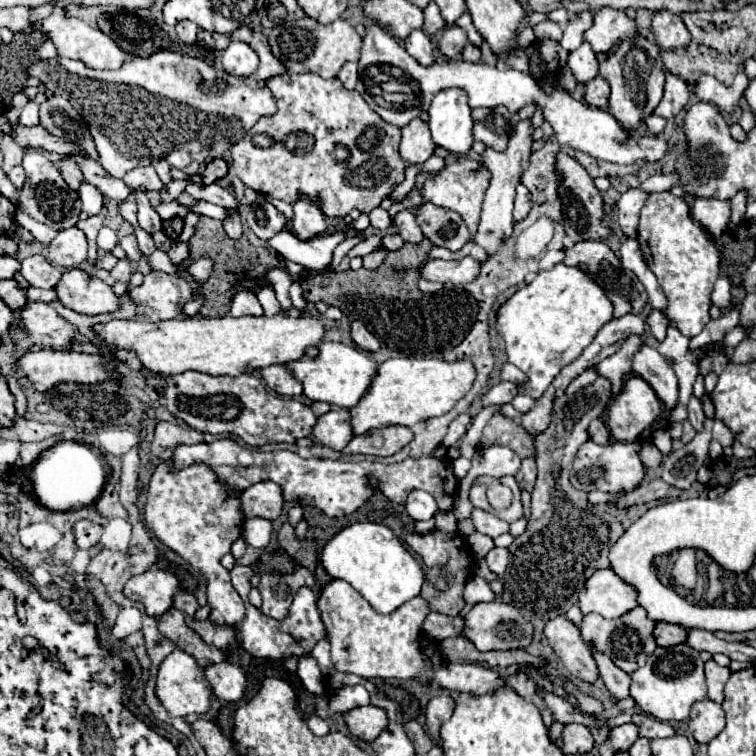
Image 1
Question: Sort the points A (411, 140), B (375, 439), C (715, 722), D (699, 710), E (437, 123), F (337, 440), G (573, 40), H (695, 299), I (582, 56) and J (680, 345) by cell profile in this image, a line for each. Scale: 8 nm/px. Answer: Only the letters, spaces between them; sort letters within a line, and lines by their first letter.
A
B
C D
E
F
G
H
I
J

